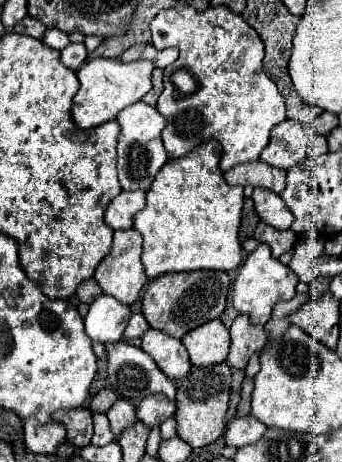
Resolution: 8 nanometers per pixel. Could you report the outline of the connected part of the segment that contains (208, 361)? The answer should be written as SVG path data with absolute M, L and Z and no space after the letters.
M216 318L190 330L182 338L182 342L194 366L212 366L226 360L228 348L230 348L230 332Z

